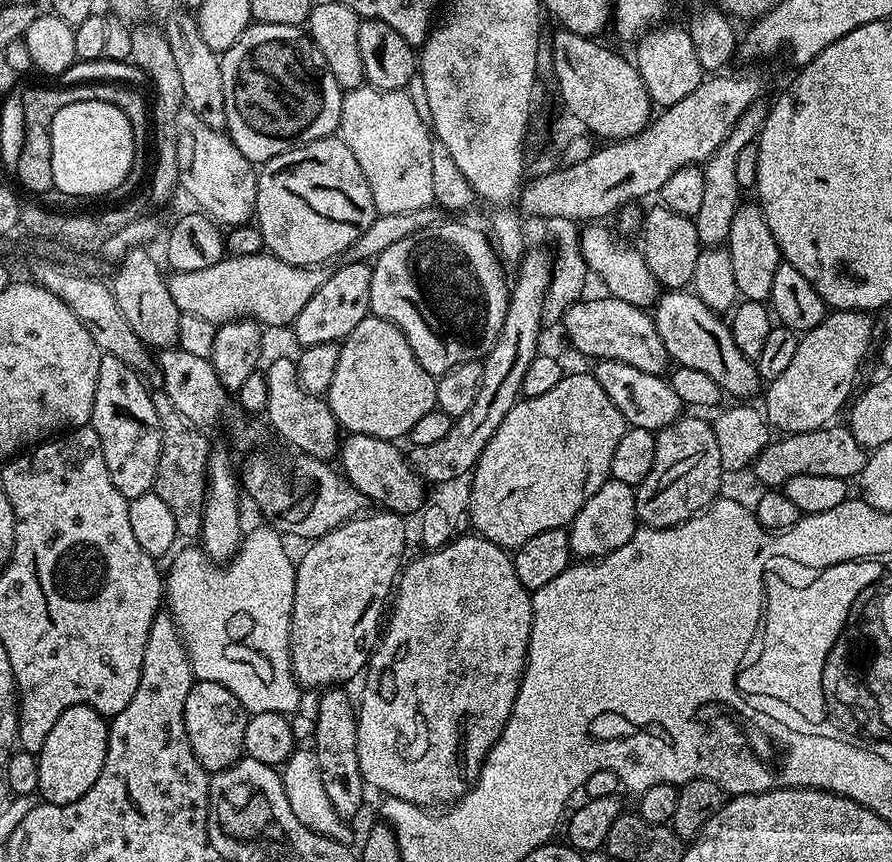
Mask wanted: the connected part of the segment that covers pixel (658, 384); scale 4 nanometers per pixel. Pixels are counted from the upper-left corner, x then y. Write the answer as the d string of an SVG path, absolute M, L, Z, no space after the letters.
M613 360L595 361L594 375L598 386L606 390L606 398L618 406L618 414L622 414L625 425L651 432L661 432L682 415L682 405L678 394L674 394L671 383L663 375L655 376L637 370L634 366L626 366L626 362Z

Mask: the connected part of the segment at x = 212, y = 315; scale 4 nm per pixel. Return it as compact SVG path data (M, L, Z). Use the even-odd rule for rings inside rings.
M267 251L248 252L245 256L225 255L224 259L214 262L214 266L206 266L206 270L190 270L189 272L173 271L167 277L168 289L170 290L170 298L174 298L174 306L178 306L178 310L182 314L194 314L198 318L206 318L206 322L217 326L228 324L232 320L255 320L261 326L270 327L286 327L290 326L298 318L298 314L302 314L302 309L306 307L306 302L310 302L310 298L314 298L314 294L318 294L318 290L322 290L322 282L326 282L326 278L330 278L333 269L328 266L315 264L307 268L306 266L294 266L290 262L282 262L282 258L269 254Z

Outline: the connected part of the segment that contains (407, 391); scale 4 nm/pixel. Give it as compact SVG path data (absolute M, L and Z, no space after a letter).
M369 315L340 344L338 367L334 370L334 382L330 382L330 390L326 399L334 418L341 429L348 434L366 434L383 440L399 441L407 437L414 422L419 422L425 414L430 414L436 408L437 377L430 375L414 358L414 350L410 350L410 342L390 322Z

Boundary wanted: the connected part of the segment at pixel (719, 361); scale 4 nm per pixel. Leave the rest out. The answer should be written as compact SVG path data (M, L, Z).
M668 290L661 295L654 305L651 318L656 324L658 338L662 338L662 346L666 346L669 361L679 367L690 370L702 370L718 382L718 386L728 395L736 398L752 398L756 387L762 384L755 363L738 350L732 337L732 329L722 321L721 313L710 310L702 298L698 298L691 290Z

